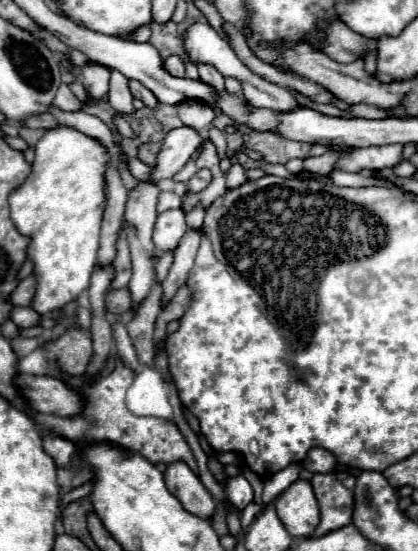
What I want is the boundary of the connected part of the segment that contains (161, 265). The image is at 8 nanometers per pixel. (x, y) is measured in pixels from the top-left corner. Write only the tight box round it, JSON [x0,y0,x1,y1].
[156,252,174,282]

